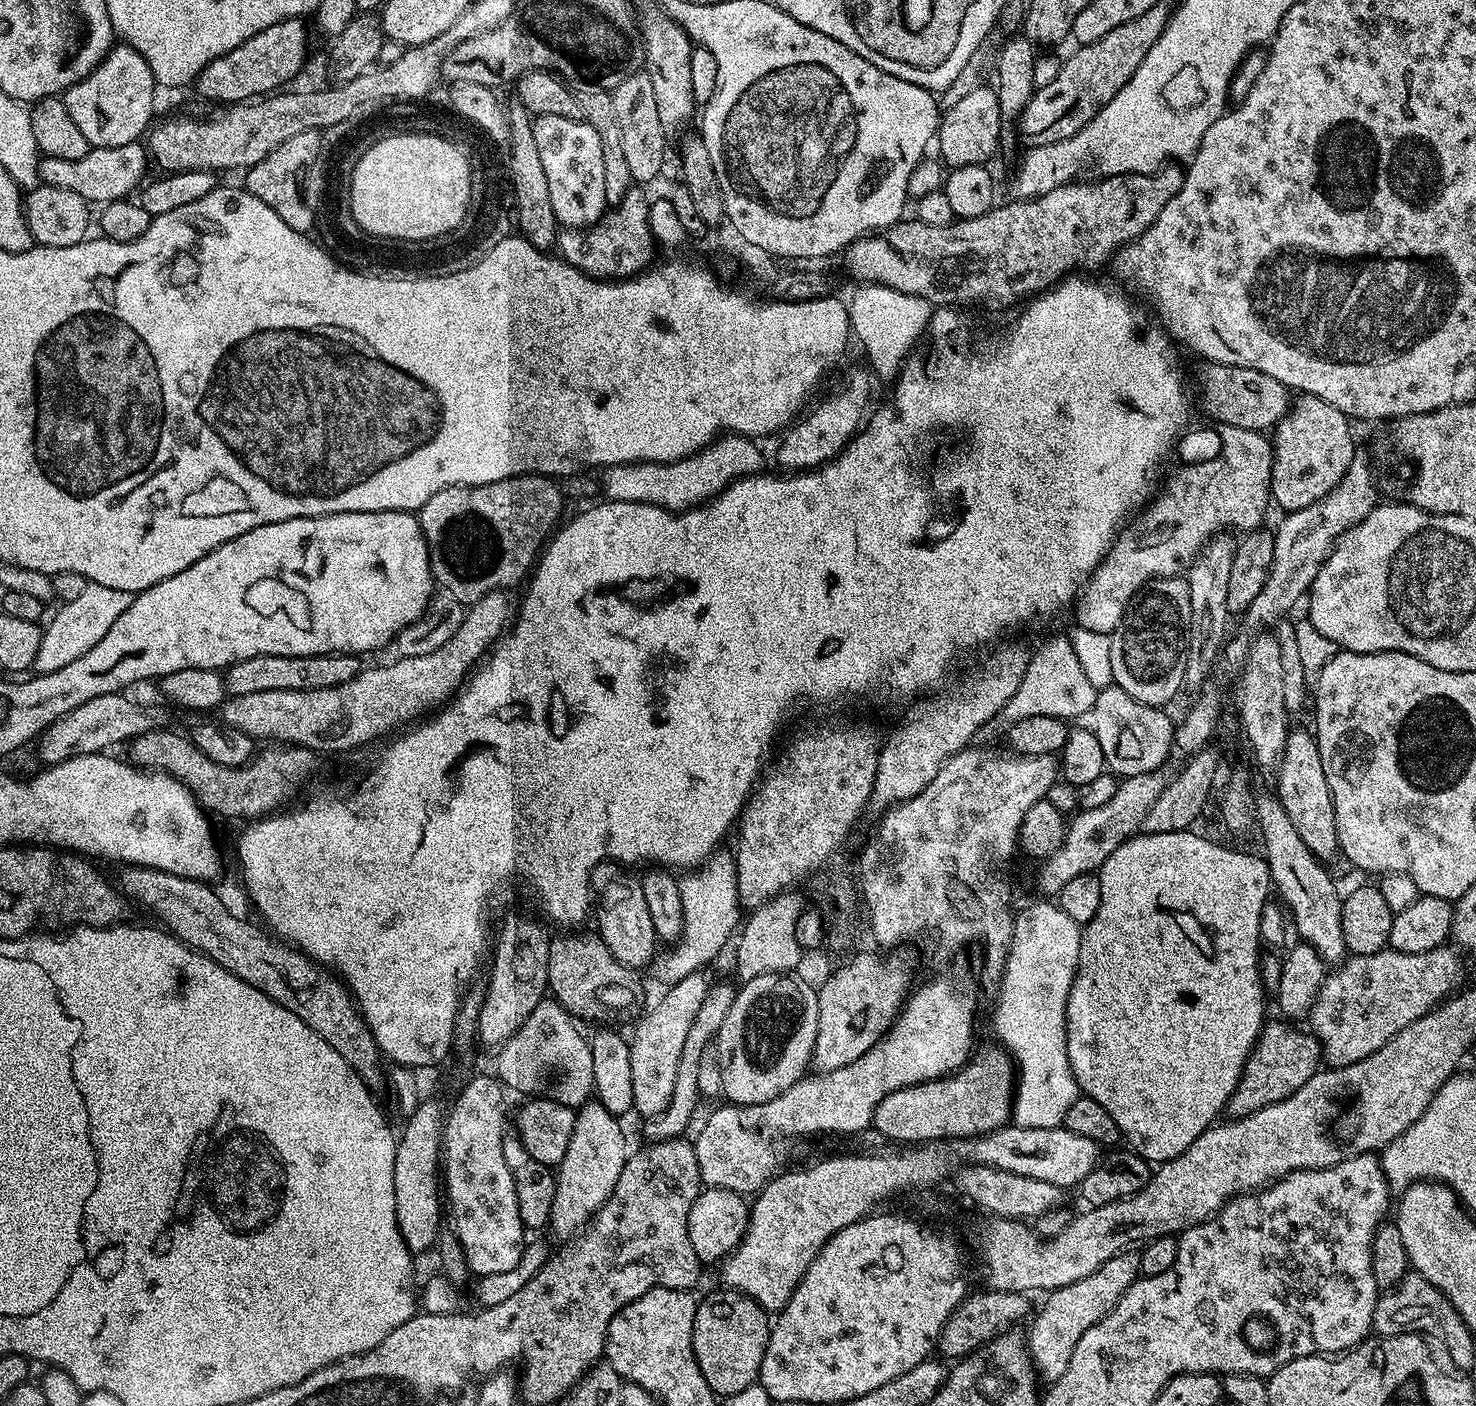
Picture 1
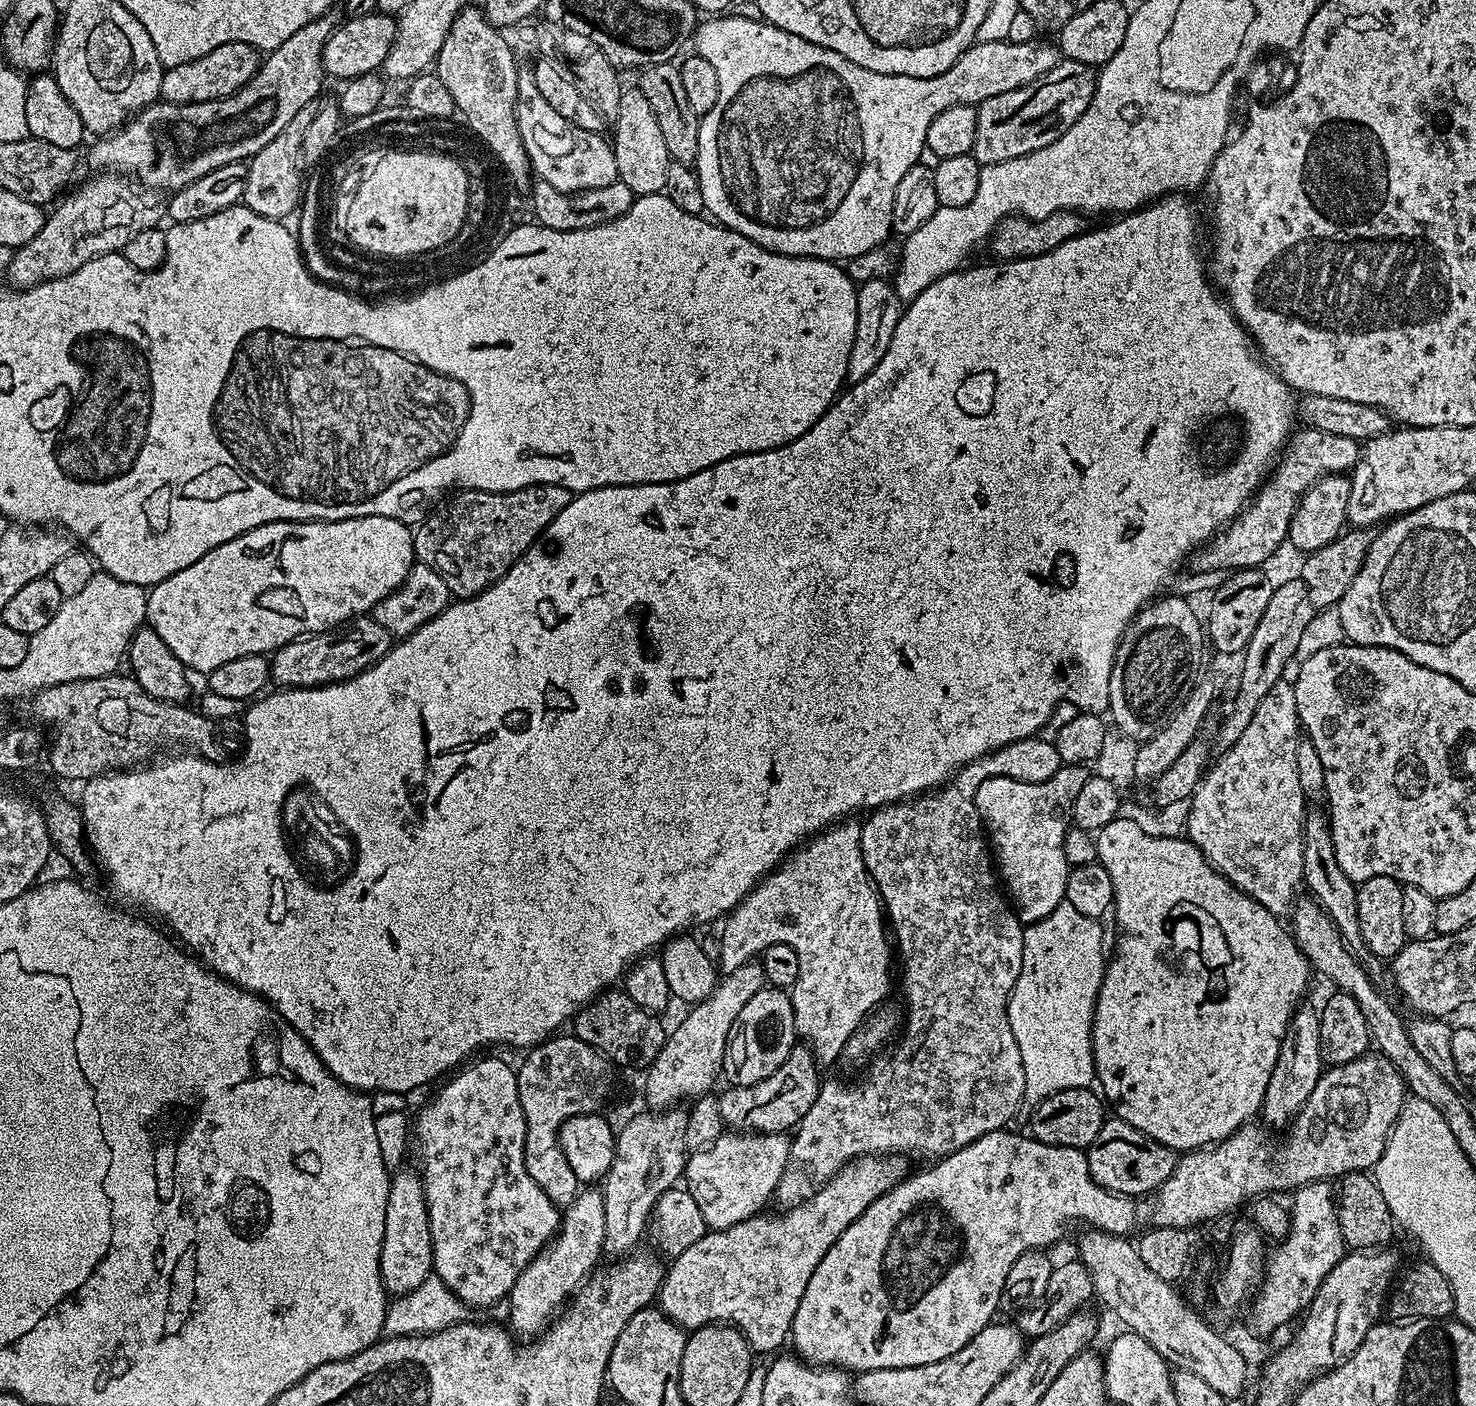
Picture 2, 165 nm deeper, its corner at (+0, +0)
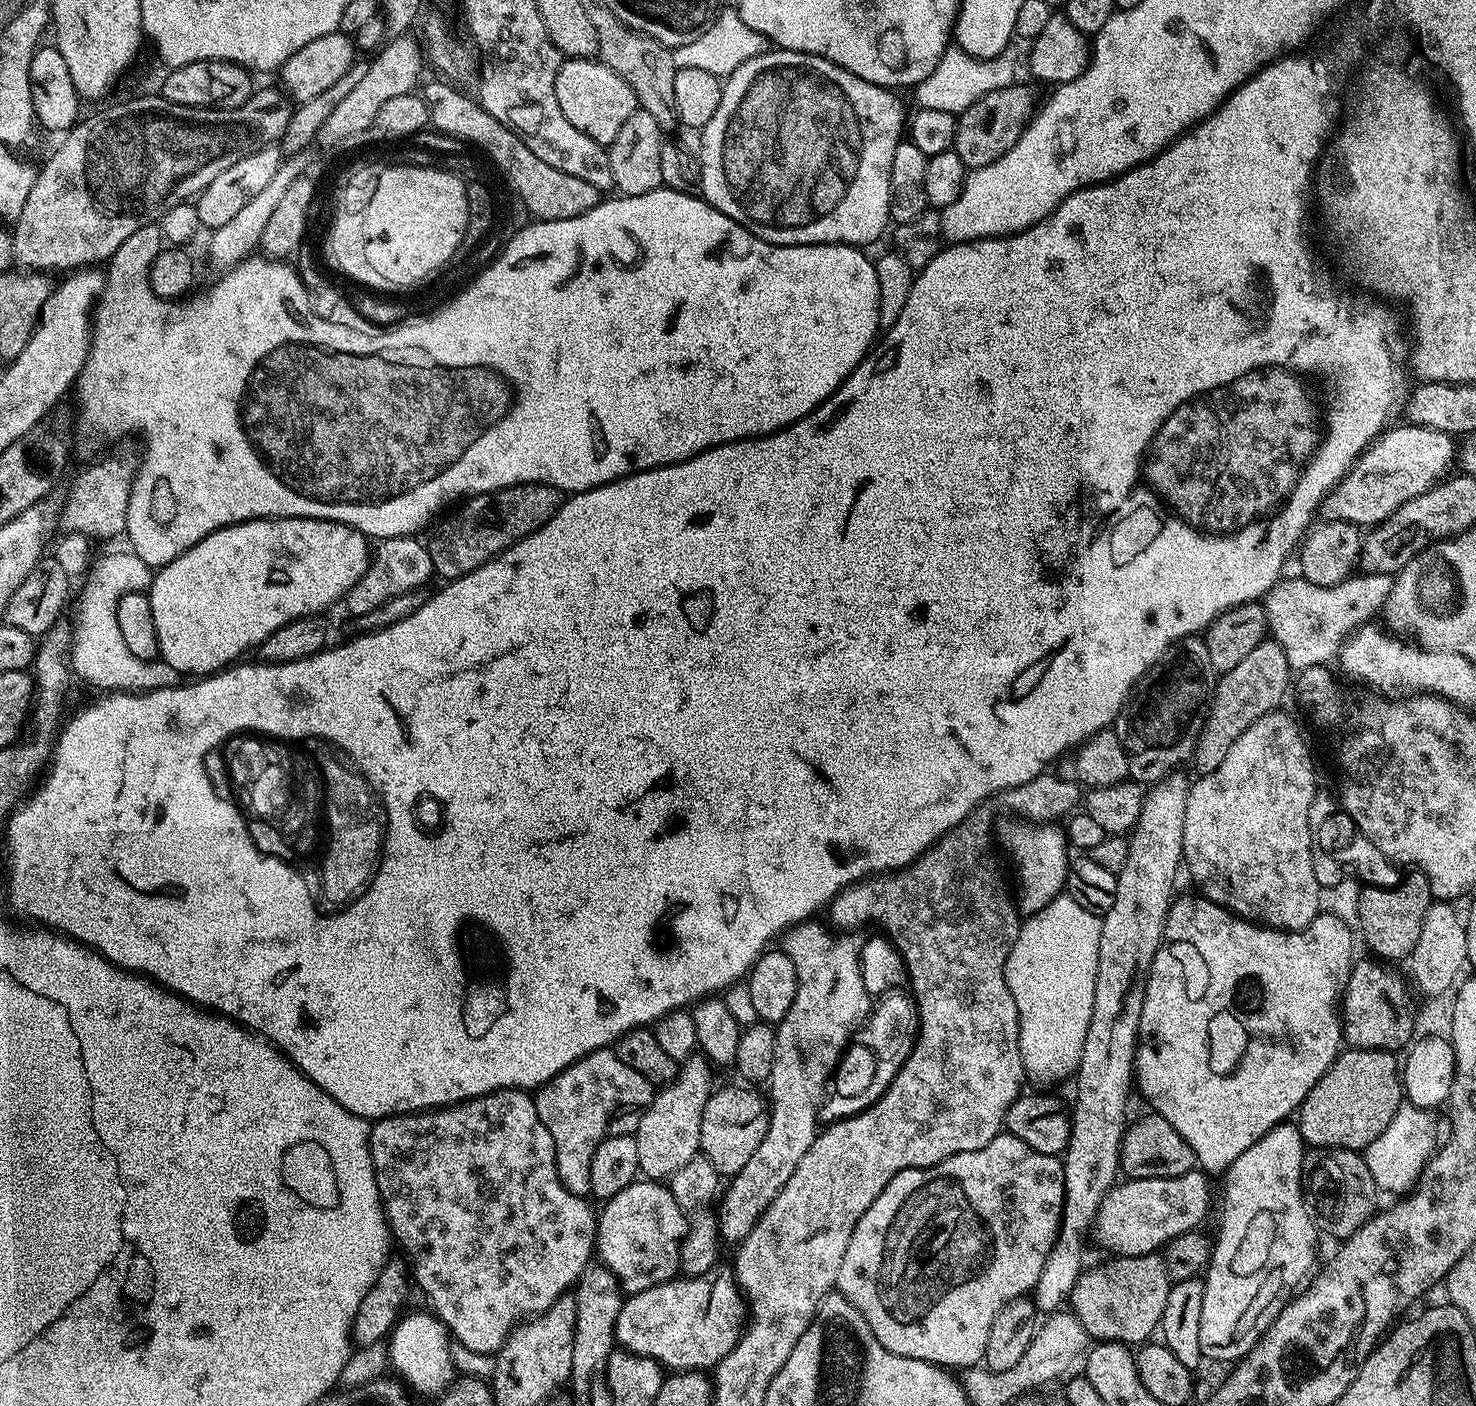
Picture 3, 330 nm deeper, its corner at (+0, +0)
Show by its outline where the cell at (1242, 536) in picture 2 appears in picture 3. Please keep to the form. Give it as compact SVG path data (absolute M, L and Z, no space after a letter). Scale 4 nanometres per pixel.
M1407 422L1401 423L1401 428L1397 426L1389 427L1380 433L1371 444L1365 448L1354 463L1352 468L1340 479L1339 484L1329 492L1319 506L1318 512L1324 520L1341 520L1368 530L1373 526L1388 520L1402 502L1410 502L1410 498L1418 498L1426 490L1430 490L1435 484L1449 475L1448 467L1455 465L1458 460L1458 444L1453 437L1447 436L1442 430L1433 428L1423 428L1414 426Z

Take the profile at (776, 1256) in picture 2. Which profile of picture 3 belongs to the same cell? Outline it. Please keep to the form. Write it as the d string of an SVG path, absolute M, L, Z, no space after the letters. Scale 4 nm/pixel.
M717 1266L711 1268L706 1274L701 1276L685 1276L673 1278L662 1282L658 1286L650 1286L650 1290L642 1290L641 1292L633 1292L625 1299L622 1310L618 1314L618 1322L616 1323L616 1343L625 1352L633 1352L639 1356L645 1356L656 1361L657 1364L668 1370L678 1372L695 1372L697 1370L715 1369L716 1363L722 1358L726 1358L726 1354L730 1354L730 1350L734 1350L734 1346L740 1340L740 1334L746 1327L746 1300L740 1291L740 1285L736 1283L736 1274L731 1267L723 1268Z

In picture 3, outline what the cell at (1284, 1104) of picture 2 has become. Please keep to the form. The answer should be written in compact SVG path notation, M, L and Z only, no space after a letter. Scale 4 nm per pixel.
M1295 1123L1276 1124L1258 1142L1254 1142L1250 1150L1238 1154L1223 1177L1224 1217L1220 1220L1220 1233L1215 1233L1212 1261L1208 1263L1208 1271L1203 1277L1205 1293L1198 1331L1201 1354L1208 1360L1235 1362L1245 1356L1313 1271L1318 1229L1304 1202L1302 1177L1305 1151L1304 1139L1300 1137Z

